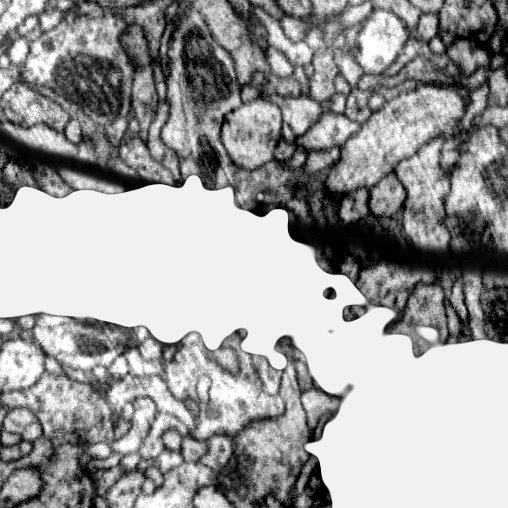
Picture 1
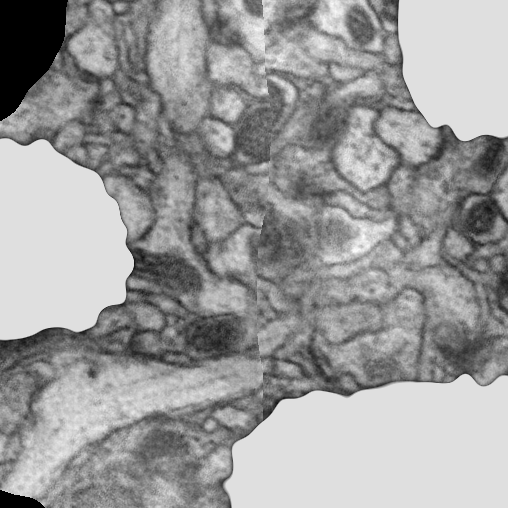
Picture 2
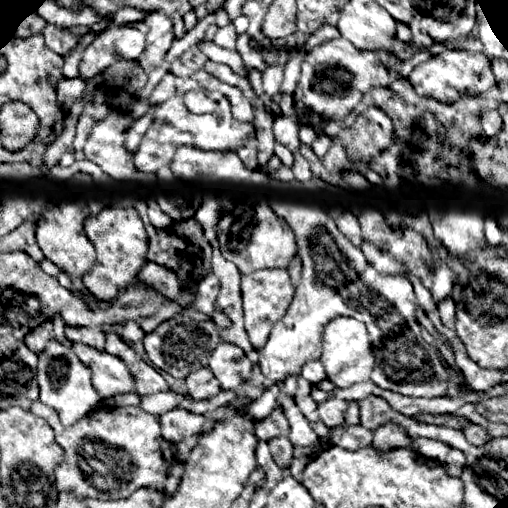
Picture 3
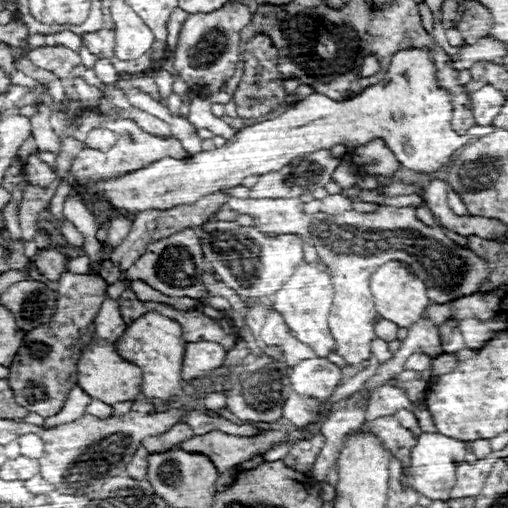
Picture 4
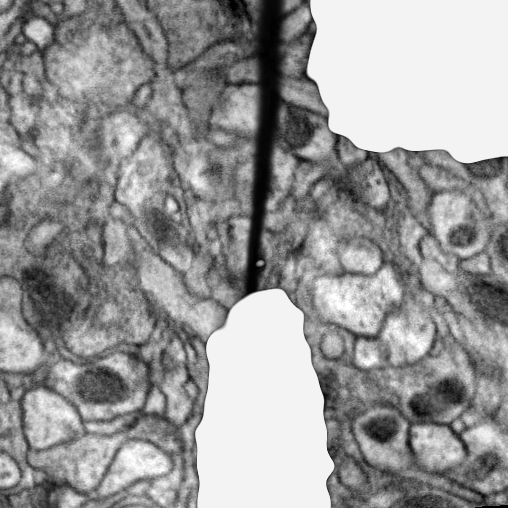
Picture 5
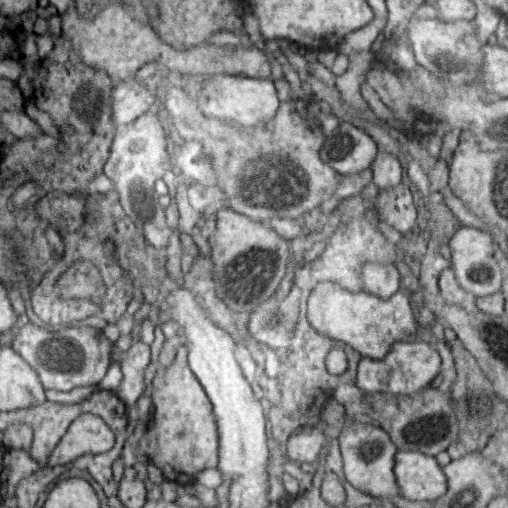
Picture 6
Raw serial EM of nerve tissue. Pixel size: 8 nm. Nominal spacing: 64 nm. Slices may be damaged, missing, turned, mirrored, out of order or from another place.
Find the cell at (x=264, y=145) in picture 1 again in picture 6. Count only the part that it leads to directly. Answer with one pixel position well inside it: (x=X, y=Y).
(x=247, y=100)

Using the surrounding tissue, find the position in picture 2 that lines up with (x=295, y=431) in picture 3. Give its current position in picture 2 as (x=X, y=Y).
(x=125, y=115)

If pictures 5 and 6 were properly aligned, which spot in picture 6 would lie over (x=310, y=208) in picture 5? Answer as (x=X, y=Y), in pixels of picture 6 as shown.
(x=335, y=222)

